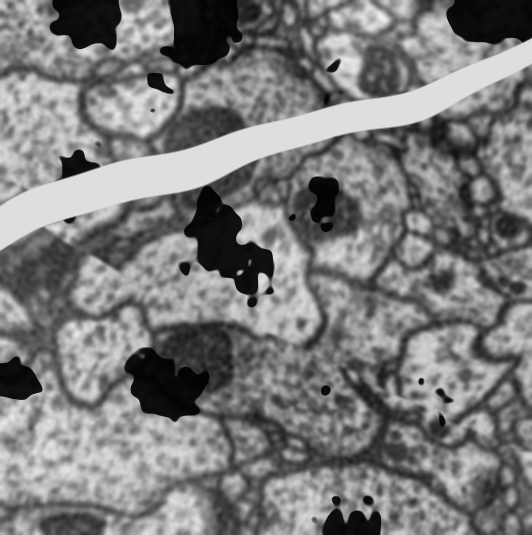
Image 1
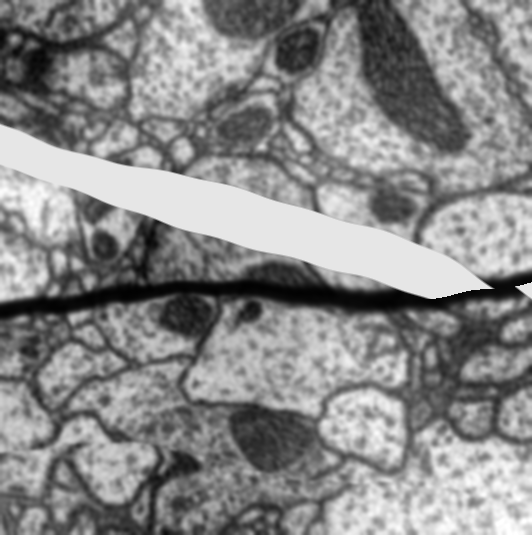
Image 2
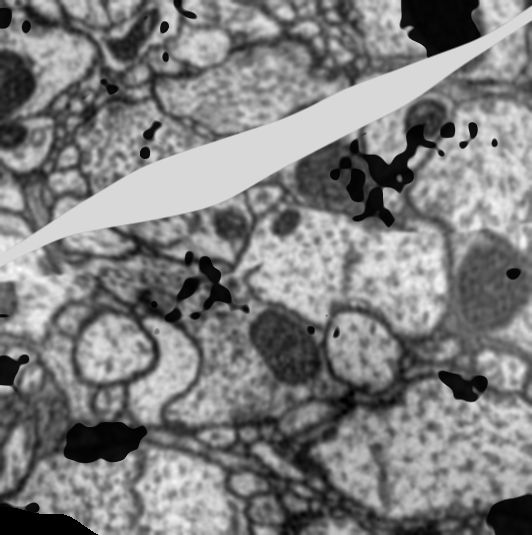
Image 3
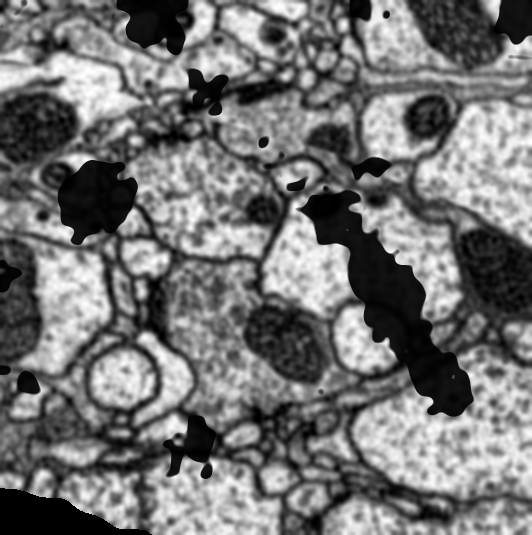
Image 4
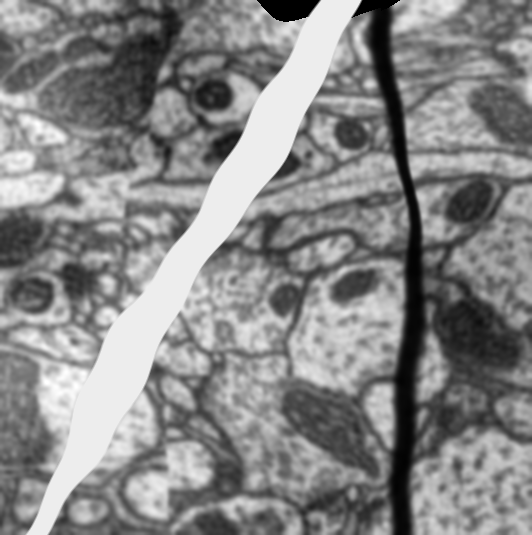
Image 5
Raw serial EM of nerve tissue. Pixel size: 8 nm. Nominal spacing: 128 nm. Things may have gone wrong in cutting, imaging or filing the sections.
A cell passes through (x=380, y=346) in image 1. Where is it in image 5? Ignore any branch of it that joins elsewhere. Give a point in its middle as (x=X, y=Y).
(x=292, y=435)

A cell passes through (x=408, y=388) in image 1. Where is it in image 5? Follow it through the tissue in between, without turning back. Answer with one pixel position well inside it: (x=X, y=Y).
(x=183, y=466)

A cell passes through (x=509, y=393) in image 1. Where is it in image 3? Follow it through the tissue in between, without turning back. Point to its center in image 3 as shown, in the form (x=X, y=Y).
(x=71, y=323)

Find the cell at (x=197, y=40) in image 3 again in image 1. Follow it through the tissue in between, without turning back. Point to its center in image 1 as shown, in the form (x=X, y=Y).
(x=289, y=15)

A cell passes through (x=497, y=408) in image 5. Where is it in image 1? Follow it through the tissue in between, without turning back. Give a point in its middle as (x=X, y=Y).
(x=4, y=356)

